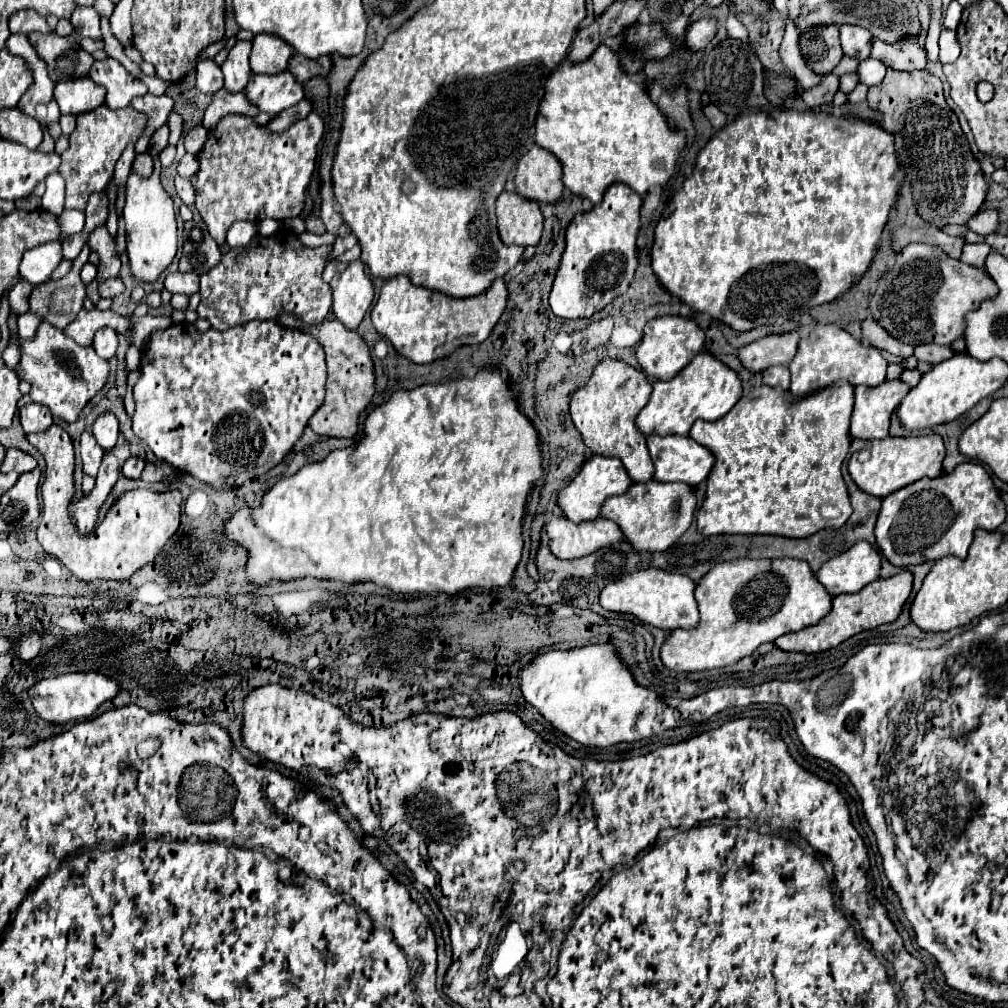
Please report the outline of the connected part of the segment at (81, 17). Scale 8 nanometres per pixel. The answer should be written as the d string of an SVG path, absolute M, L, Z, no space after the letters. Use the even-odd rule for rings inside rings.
M77 7L73 17L73 27L75 33L83 39L93 39L93 41L101 41L101 29L99 29L99 15L93 7Z

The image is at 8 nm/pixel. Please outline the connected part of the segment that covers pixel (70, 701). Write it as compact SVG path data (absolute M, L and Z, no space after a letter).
M87 671L87 673L65 673L59 677L43 679L29 689L29 697L33 697L31 699L33 707L45 721L65 725L73 719L77 721L77 719L91 717L99 709L99 705L113 699L119 693L119 689L121 689L121 685L117 679L105 677L97 671Z

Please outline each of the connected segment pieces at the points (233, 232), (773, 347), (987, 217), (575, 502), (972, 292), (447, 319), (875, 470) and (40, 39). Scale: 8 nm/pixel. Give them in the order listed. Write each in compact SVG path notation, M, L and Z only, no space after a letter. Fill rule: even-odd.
M237 221L229 227L227 245L229 247L245 247L257 235L257 225L249 221Z
M783 333L783 335L767 335L739 351L741 363L749 371L763 371L771 365L789 365L789 361L797 353L799 333Z
M983 209L979 211L977 215L973 215L969 221L967 221L967 227L971 227L971 231L979 233L979 235L991 235L991 233L997 233L999 229L999 221L1001 219L1001 213L995 211L995 209Z
M593 455L589 457L579 475L573 479L573 483L569 483L561 493L559 493L559 507L563 509L565 517L573 523L581 523L581 521L593 521L601 515L601 503L605 503L609 497L613 495L621 495L625 493L629 487L633 485L633 481L629 479L621 459L617 457L601 457L601 455Z
M913 243L897 255L895 265L883 275L869 307L885 331L901 343L951 345L965 333L965 313L995 295L997 285L985 269L951 259L939 247Z
M401 275L389 279L383 285L379 299L371 311L371 321L377 333L387 343L391 343L401 357L413 363L431 363L435 359L441 359L441 355L445 357L453 353L459 345L485 341L505 309L505 299L507 287L503 279L497 279L489 291L477 297L453 299L425 287L415 287L405 275Z
M935 433L923 435L923 437L873 439L869 443L869 449L871 449L869 461L859 461L857 453L849 459L849 473L861 491L881 499L905 485L911 485L921 477L939 477L943 473L945 445L941 437L937 437Z
M31 33L29 43L35 47L39 57L47 63L49 77L57 81L69 81L89 75L93 57L79 49L71 39L57 37L55 33Z

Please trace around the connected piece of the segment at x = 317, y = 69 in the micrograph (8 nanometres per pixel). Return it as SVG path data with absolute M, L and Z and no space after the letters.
M293 53L289 59L289 73L293 73L297 83L307 83L311 77L325 77L331 69L331 57L319 57L317 61L305 59L299 53Z

